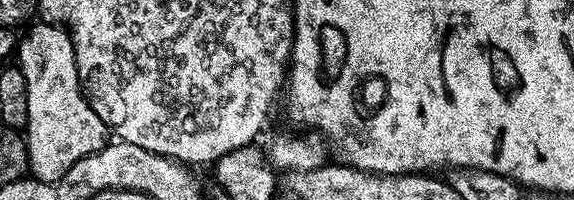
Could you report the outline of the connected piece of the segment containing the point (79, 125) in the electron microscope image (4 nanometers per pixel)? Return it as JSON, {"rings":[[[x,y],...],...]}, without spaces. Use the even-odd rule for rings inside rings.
{"rings":[[[46,21],[20,38],[17,65],[22,69],[29,97],[29,117],[25,128],[29,171],[41,183],[57,181],[81,157],[97,153],[109,142],[109,128],[93,113],[79,86],[75,46],[62,26]]]}

